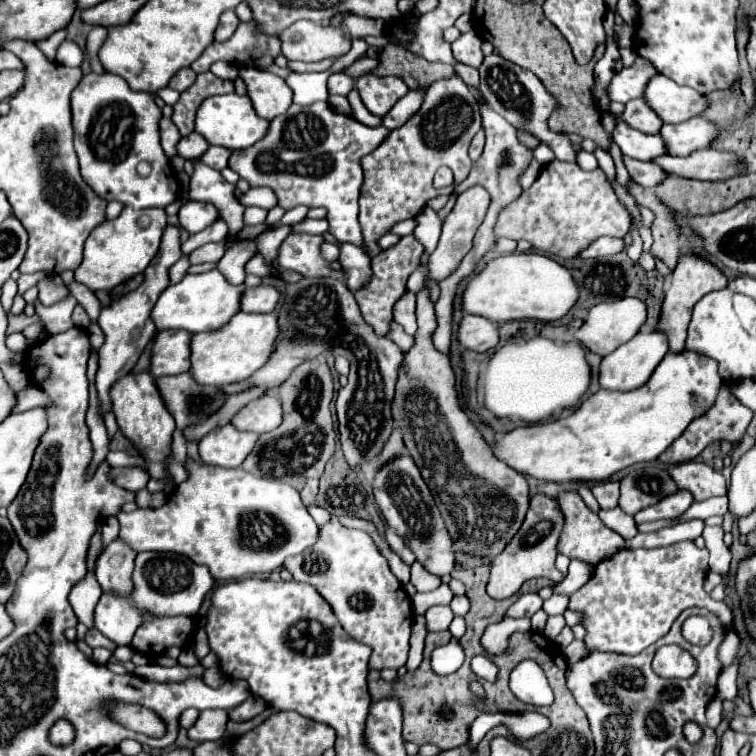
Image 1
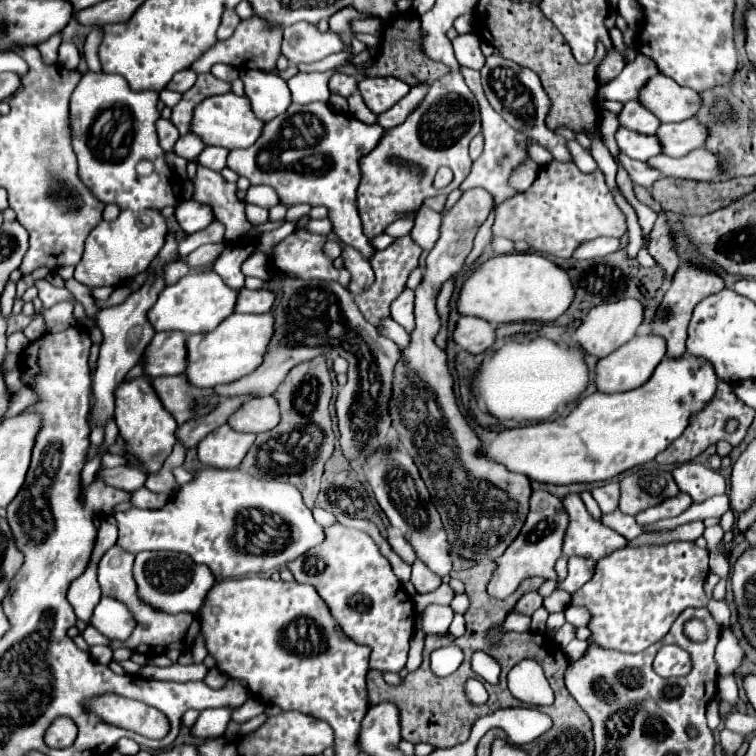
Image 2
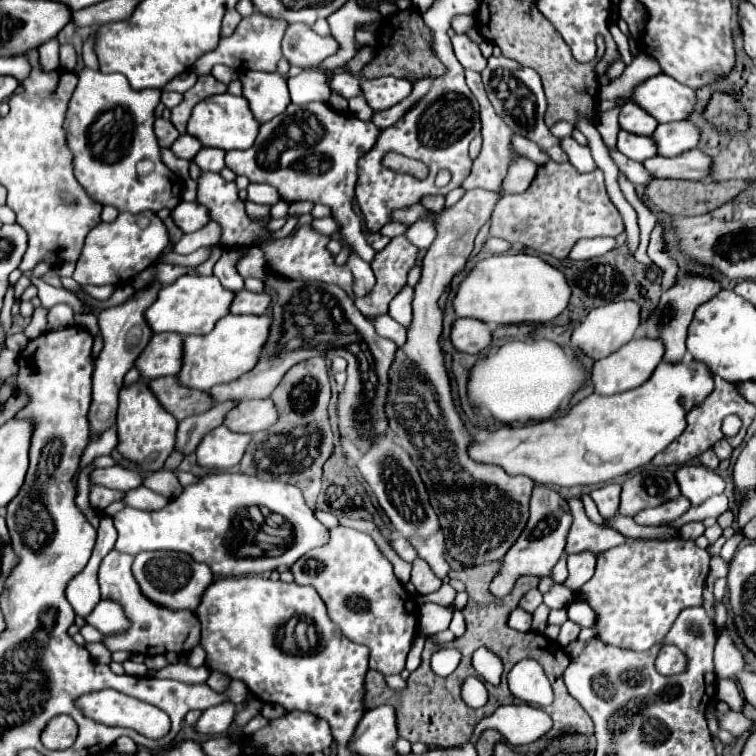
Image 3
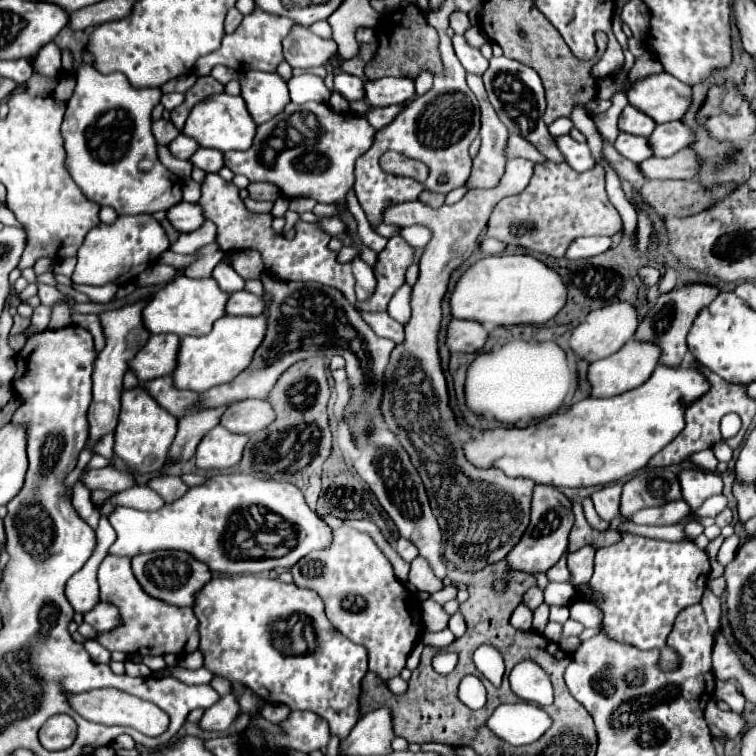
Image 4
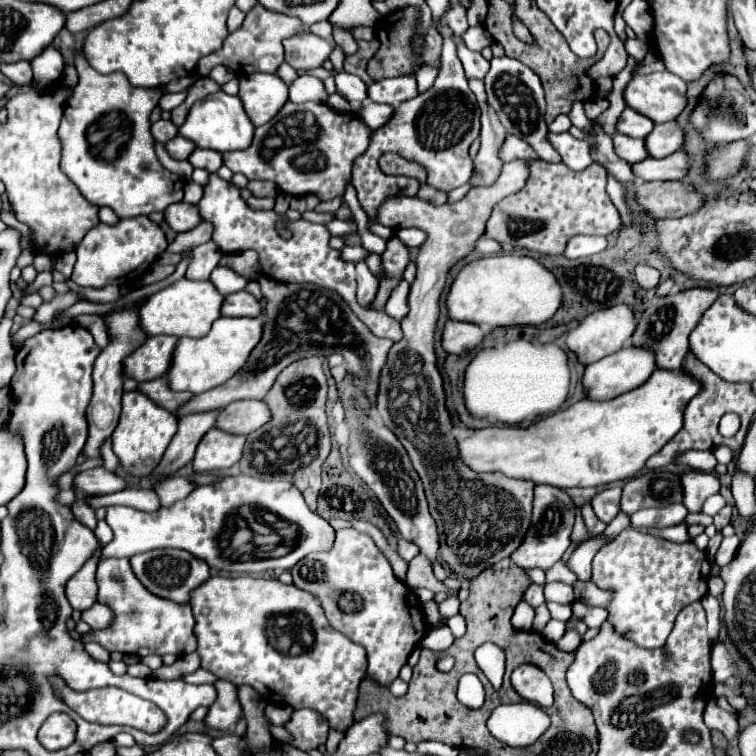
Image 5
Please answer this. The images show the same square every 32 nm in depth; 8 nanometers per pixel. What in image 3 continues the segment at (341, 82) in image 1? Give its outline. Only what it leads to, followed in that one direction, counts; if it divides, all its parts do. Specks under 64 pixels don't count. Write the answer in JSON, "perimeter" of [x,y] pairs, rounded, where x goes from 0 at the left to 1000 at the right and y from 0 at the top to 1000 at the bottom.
{"perimeter":[[[447,95],[439,101],[437,106],[437,116],[455,127],[455,130],[466,130],[466,127],[474,127],[479,124],[476,122],[476,106],[468,101],[468,98],[460,98],[460,95]]]}

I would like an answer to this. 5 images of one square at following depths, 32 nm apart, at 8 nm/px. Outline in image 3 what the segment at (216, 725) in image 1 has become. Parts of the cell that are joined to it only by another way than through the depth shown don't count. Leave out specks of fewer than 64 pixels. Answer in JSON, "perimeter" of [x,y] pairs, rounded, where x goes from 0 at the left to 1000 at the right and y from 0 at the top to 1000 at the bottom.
{"perimeter":[[[296,929],[267,942],[259,955],[259,968],[265,971],[296,971],[307,958],[313,934],[307,929]]]}

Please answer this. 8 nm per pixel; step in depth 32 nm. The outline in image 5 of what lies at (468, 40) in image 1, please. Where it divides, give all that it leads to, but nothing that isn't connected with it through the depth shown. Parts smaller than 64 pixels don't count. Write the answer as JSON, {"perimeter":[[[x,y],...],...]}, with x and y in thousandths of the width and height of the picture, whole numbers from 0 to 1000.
{"perimeter":[[[601,48],[601,58],[603,58],[603,66],[606,66],[606,77],[608,77],[608,82],[611,82],[614,93],[616,93],[616,101],[638,106],[640,98],[648,90],[648,82],[640,79],[635,69],[624,69],[622,63],[616,63],[608,48]]]}

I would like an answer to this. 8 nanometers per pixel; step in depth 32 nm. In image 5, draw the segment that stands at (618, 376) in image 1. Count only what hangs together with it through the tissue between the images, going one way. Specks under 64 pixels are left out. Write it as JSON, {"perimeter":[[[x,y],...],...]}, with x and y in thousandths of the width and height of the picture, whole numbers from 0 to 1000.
{"perimeter":[[[831,455],[820,466],[812,466],[802,474],[775,484],[770,508],[778,516],[780,529],[807,529],[807,526],[815,526],[815,524],[852,508],[865,489],[868,489],[868,471],[862,471],[862,466],[857,466],[854,460],[836,460],[836,455]]]}

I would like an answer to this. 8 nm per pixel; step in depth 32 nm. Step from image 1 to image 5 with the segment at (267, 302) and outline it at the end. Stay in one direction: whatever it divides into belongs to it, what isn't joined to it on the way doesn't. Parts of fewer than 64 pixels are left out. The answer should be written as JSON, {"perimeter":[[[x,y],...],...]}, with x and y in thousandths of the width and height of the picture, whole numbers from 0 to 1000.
{"perimeter":[[[320,384],[299,392],[294,413],[296,418],[344,418],[347,399],[328,389],[325,384]]]}

